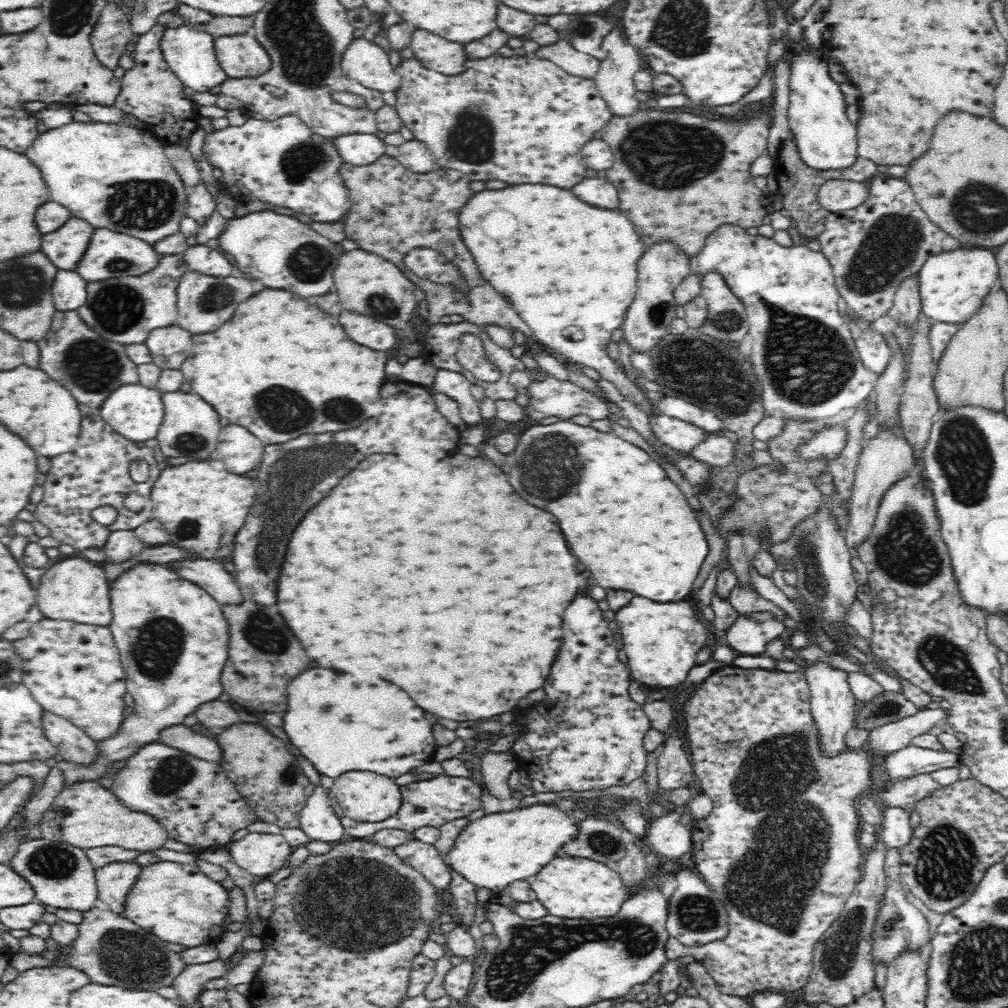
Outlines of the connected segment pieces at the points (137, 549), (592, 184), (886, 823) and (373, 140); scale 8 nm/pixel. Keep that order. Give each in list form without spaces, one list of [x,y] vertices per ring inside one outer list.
[[[114,530],[108,535],[102,548],[108,560],[124,562],[136,557],[146,548],[133,530]]]
[[[584,177],[574,185],[572,192],[580,200],[584,200],[592,206],[600,206],[600,208],[616,208],[618,206],[617,190],[606,179]]]
[[[899,808],[883,810],[883,819],[879,828],[879,835],[886,846],[902,850],[912,840],[913,830],[910,825],[910,812]]]
[[[350,133],[334,138],[334,145],[345,163],[366,166],[386,154],[387,143],[375,134]]]

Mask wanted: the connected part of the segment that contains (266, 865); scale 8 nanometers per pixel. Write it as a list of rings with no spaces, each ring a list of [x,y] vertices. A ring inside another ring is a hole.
[[[249,832],[241,840],[230,842],[227,846],[230,856],[234,859],[236,866],[242,868],[253,877],[268,876],[285,866],[293,848],[284,840],[280,834],[270,834],[263,832]]]

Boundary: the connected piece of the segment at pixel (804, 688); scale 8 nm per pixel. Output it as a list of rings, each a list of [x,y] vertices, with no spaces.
[[[735,665],[723,666],[699,683],[698,688],[688,696],[686,704],[682,706],[681,716],[684,720],[684,730],[686,730],[686,746],[690,752],[689,758],[695,774],[696,788],[713,802],[711,813],[696,824],[691,846],[692,862],[694,862],[691,870],[696,872],[721,900],[721,904],[730,917],[731,926],[730,935],[726,939],[709,942],[702,946],[686,946],[676,938],[670,937],[665,942],[665,954],[668,961],[690,958],[702,964],[707,974],[714,979],[718,990],[727,995],[746,998],[754,991],[774,991],[785,995],[806,986],[813,970],[814,948],[818,940],[824,936],[824,932],[844,911],[846,902],[854,893],[862,874],[860,864],[863,853],[856,836],[856,829],[862,821],[855,809],[855,798],[870,790],[872,756],[862,747],[846,748],[836,758],[821,756],[817,744],[817,732],[810,712],[809,684],[801,670],[802,665],[800,670],[794,672],[748,669]]]

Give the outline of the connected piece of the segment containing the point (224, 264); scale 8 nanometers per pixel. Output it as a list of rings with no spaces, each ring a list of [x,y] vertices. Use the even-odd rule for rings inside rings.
[[[191,241],[189,247],[182,253],[190,271],[198,271],[213,277],[226,278],[232,274],[234,266],[219,248],[212,248]]]

